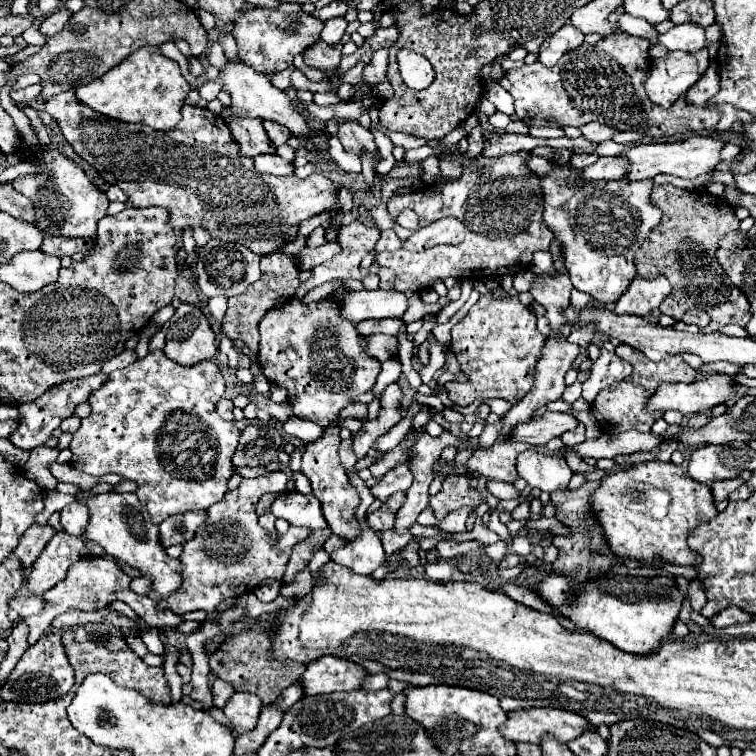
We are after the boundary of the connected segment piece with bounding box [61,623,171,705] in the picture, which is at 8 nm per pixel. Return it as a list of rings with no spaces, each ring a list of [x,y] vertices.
[[[85,623],[85,625],[77,625],[77,627],[63,631],[61,641],[63,641],[65,653],[69,657],[69,663],[75,671],[75,687],[89,673],[109,673],[109,679],[115,681],[115,685],[119,685],[119,687],[135,689],[137,693],[141,693],[143,697],[147,697],[149,701],[155,701],[159,705],[171,703],[171,693],[169,693],[167,679],[163,677],[163,669],[151,667],[141,657],[137,657],[133,653],[133,649],[129,647],[127,637],[117,627],[111,627],[105,623]]]

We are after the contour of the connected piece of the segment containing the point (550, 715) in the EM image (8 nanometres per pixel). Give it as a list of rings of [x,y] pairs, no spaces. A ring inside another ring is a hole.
[[[519,709],[507,713],[507,717],[501,733],[515,743],[539,743],[547,735],[553,735],[559,743],[569,743],[585,731],[593,731],[585,717],[563,709]]]

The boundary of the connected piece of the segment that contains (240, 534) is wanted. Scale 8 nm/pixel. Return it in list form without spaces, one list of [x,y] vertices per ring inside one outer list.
[[[280,470],[269,473],[267,477],[243,478],[235,491],[229,491],[223,501],[211,505],[211,509],[207,509],[209,517],[203,529],[199,529],[195,539],[183,543],[183,553],[179,557],[183,563],[183,585],[179,587],[179,593],[163,599],[159,607],[171,609],[179,615],[195,609],[211,613],[221,601],[241,593],[249,593],[265,579],[283,577],[283,569],[293,547],[309,533],[307,529],[291,527],[285,535],[279,537],[277,543],[273,543],[259,527],[255,508],[263,494],[269,490],[272,493],[284,491],[287,482],[286,474]]]

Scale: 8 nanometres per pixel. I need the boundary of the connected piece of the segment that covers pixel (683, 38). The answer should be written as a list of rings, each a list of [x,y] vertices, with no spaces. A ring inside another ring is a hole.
[[[684,23],[660,34],[659,42],[669,51],[697,51],[705,45],[705,29],[696,23]]]

